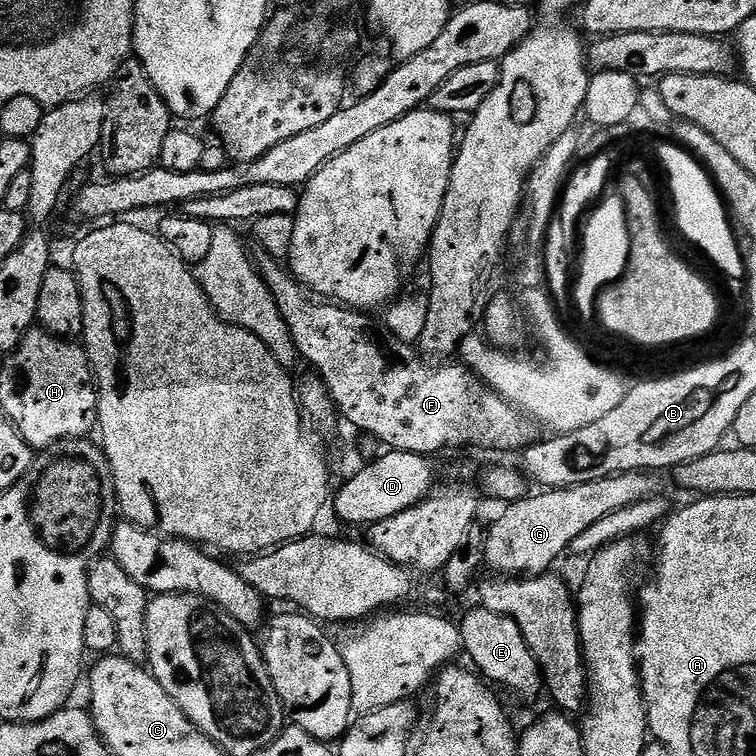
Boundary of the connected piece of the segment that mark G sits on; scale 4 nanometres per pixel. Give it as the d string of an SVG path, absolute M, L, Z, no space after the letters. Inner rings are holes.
M628 472L611 479L590 482L588 485L576 485L573 488L559 488L557 490L541 491L541 496L535 494L527 498L509 503L508 508L496 521L492 528L487 529L484 537L484 562L490 569L501 572L504 578L524 578L529 576L543 576L548 568L579 536L584 536L595 524L603 522L607 516L615 512L631 509L632 504L640 503L655 495L653 482L645 473Z

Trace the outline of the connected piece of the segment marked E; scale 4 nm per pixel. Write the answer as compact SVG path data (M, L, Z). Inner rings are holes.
M475 606L458 620L463 655L472 659L471 667L485 681L509 688L520 700L536 700L545 691L540 663L528 649L522 630L508 616L499 616L482 606ZM496 683L496 684L495 684Z

